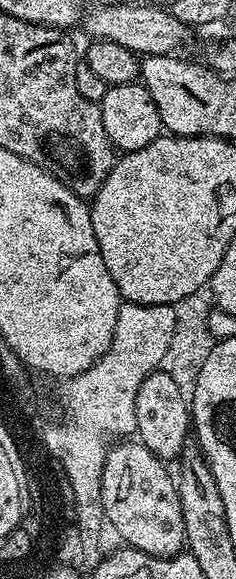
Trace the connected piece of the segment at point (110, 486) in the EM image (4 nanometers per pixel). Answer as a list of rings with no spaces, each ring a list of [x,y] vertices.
[[[116,442],[109,447],[108,457],[104,460],[101,480],[100,508],[112,528],[121,536],[129,548],[137,548],[151,556],[176,556],[185,551],[184,523],[182,506],[176,493],[176,480],[167,472],[165,461],[155,456],[148,447],[139,442]]]

